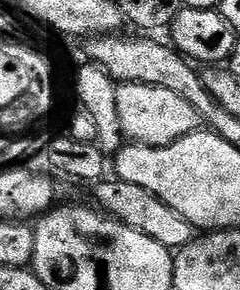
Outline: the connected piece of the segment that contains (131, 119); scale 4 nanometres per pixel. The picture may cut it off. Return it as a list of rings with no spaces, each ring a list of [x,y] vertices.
[[[119,83],[116,84],[116,95],[123,135],[128,142],[162,147],[200,128],[201,118],[193,103],[185,103],[181,95],[173,95],[173,91],[165,87]]]

